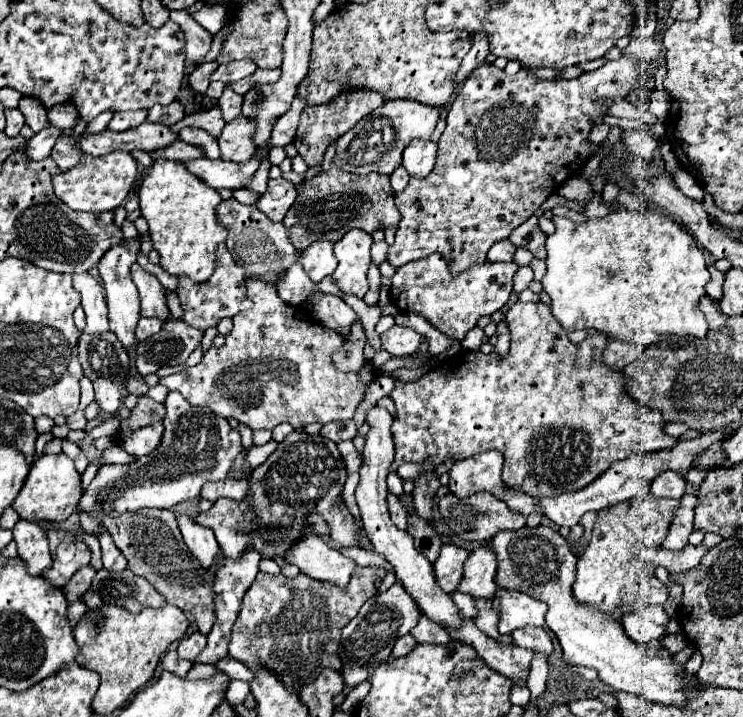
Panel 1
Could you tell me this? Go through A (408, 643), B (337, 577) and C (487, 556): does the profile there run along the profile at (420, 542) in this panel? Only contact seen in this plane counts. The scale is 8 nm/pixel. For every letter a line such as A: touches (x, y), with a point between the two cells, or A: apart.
A: apart
B: apart
C: apart

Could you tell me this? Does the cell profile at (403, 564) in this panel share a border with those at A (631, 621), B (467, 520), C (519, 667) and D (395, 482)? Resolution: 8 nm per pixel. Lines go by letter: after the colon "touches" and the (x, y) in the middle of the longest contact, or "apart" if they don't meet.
A: apart
B: apart
C: touches (458, 628)
D: touches (386, 482)

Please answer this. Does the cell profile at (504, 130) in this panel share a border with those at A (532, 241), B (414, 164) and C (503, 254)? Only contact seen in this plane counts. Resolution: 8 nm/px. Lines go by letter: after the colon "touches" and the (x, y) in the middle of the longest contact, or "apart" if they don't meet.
A: touches (519, 225)
B: touches (433, 165)
C: touches (494, 244)

